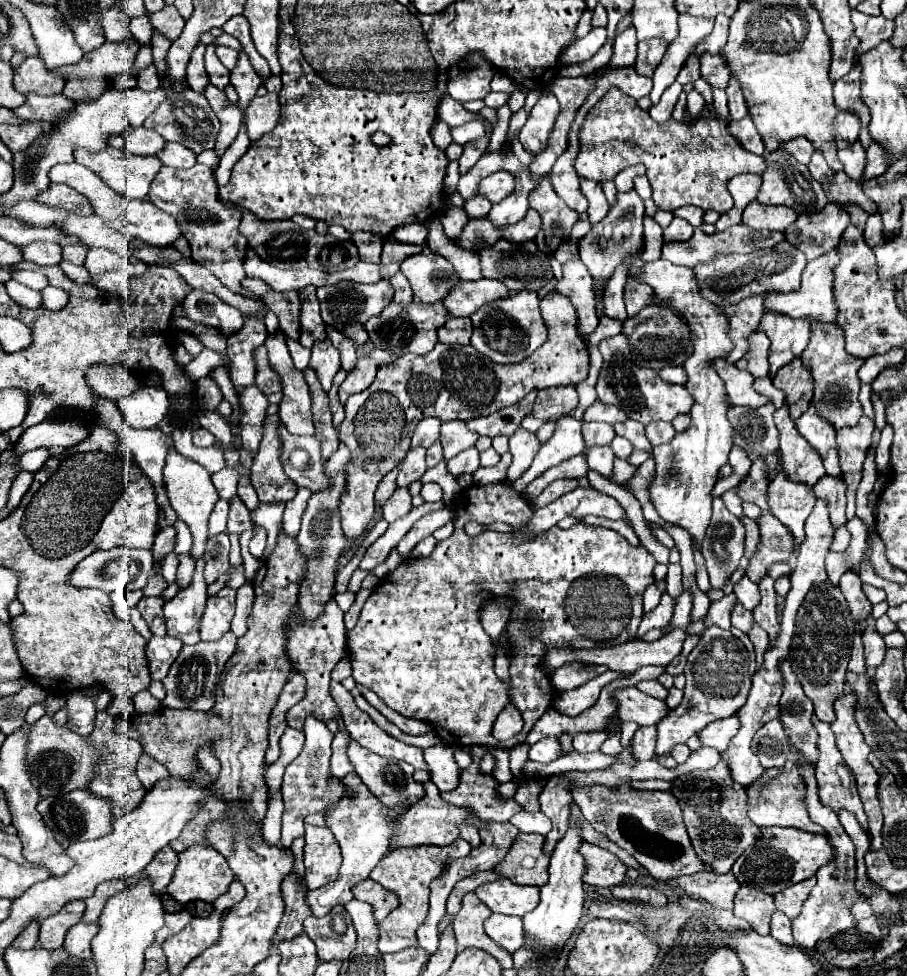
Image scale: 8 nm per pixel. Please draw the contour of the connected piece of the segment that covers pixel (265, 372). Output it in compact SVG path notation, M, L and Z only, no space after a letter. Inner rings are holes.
M260 345L256 349L256 369L258 369L258 377L256 377L256 387L268 397L270 403L278 403L280 401L280 375L276 375L276 371L272 371L272 365L268 363L268 351L264 351L264 345Z

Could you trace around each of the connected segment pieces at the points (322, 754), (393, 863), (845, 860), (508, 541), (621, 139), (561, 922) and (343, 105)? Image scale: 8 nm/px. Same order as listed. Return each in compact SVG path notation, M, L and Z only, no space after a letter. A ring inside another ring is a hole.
M310 717L310 727L304 729L306 733L306 741L304 741L304 749L300 751L300 755L288 763L286 773L284 773L284 783L282 783L282 799L284 799L284 815L282 815L282 843L286 847L292 845L292 841L296 837L304 835L304 817L308 813L320 813L326 807L334 805L344 793L344 785L340 783L340 779L332 779L330 777L330 743L334 739L336 733L332 733L324 723L316 721Z
M458 838L451 845L446 847L418 845L418 847L396 847L388 851L382 861L374 867L372 879L388 885L398 899L400 905L386 917L382 923L378 923L378 951L380 953L394 953L402 951L414 945L416 941L416 929L418 925L424 923L428 915L428 893L430 893L430 883L434 877L442 873L442 863L444 861L454 861L458 858L466 857L472 851L471 845L464 839Z
M798 753L798 765L802 765L802 779L806 783L806 807L808 807L810 819L814 823L818 823L820 827L826 829L832 845L836 847L834 861L818 869L818 873L816 873L816 879L818 879L816 887L812 889L810 897L804 901L802 913L796 919L792 919L792 933L794 933L794 939L796 939L798 947L802 947L802 949L814 949L820 939L828 939L828 937L832 937L832 935L836 935L840 931L848 931L848 929L856 927L856 919L852 917L850 907L862 895L860 895L860 891L856 891L856 885L854 885L854 881L856 881L854 843L852 843L852 839L848 839L848 833L844 831L844 827L838 821L838 815L830 807L824 807L818 801L818 787L816 787L812 763L808 759L804 759L804 755Z
M490 483L490 485L472 485L462 489L454 503L454 533L446 541L438 541L434 551L424 559L404 559L396 571L392 571L368 597L358 617L354 629L348 631L348 659L352 663L352 677L356 683L372 689L390 709L398 711L404 717L428 721L434 725L438 737L454 749L482 745L482 747L500 747L512 749L518 743L526 741L526 735L534 727L534 723L552 707L556 689L552 685L550 675L542 667L544 655L552 647L544 647L544 643L576 643L576 631L572 631L572 623L568 623L568 611L564 611L564 599L568 599L568 589L576 579L588 579L588 575L612 575L612 579L620 579L624 583L624 591L628 591L628 599L632 599L632 623L628 623L628 631L616 639L616 645L628 643L636 639L636 631L640 625L642 611L642 593L654 583L652 569L656 565L654 557L642 547L632 547L622 535L604 527L590 527L578 523L570 529L552 527L544 531L544 535L536 535L528 539L524 535L524 523L532 519L532 505L524 495L512 491L510 483ZM468 521L476 521L482 525L504 521L512 527L510 533L486 531L476 539L462 535L462 529ZM492 601L510 601L510 621L506 625L510 647L510 677L512 683L502 683L494 675L493 663L495 647L492 639L485 633L480 615L486 603ZM506 703L514 703L514 707L522 713L524 729L508 741L494 741L492 725L498 713L506 707Z
M618 87L608 89L596 107L588 111L578 139L580 153L574 161L574 169L580 177L608 181L622 169L642 163L654 191L654 203L664 211L696 205L704 211L718 209L722 213L722 197L730 197L726 191L728 179L740 173L760 175L766 165L762 155L744 151L742 143L728 131L728 123L722 119L670 119L660 125Z
M570 817L568 821L568 831L564 835L564 839L560 839L560 843L556 843L552 857L550 857L550 881L540 887L540 903L534 911L530 911L528 915L524 915L524 935L532 937L552 949L562 949L566 945L566 941L570 939L570 935L574 933L580 915L582 915L582 907L584 907L584 871L586 871L586 863L584 857L578 853L580 845L586 843L580 835L580 821L576 817Z
M320 79L320 83L312 83L312 87L308 87L308 91L304 91L304 95L288 95L288 99L284 99L284 91L280 91L280 107L282 107L282 115L280 115L280 123L268 133L262 135L258 141L250 143L248 151L238 159L238 163L232 169L232 177L230 183L218 189L220 201L222 203L230 203L240 207L242 211L252 211L258 219L264 221L282 221L282 219L290 219L296 213L308 215L316 221L326 221L326 223L336 223L342 225L346 231L356 233L356 231L368 231L380 237L386 237L388 233L392 233L396 227L406 225L406 223L414 223L414 221L426 221L430 217L440 215L438 211L442 209L442 179L446 173L446 165L448 159L444 155L444 151L440 151L432 139L430 139L430 129L436 123L436 109L438 109L438 99L444 93L444 79L438 79L438 89L432 91L422 91L422 93L378 93L372 89L352 89L352 87L332 87L330 83L324 83L324 79ZM312 89L316 89L320 95L318 97L308 97L308 93L312 93ZM374 131L384 131L392 137L392 145L388 147L376 147L370 141L370 135Z

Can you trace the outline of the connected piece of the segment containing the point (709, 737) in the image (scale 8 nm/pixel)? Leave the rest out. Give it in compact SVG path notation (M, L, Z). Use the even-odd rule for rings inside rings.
M736 713L736 715L728 717L728 719L720 719L716 723L710 723L698 735L702 739L702 745L714 747L718 751L726 751L732 735L736 735L738 729L740 729L740 721L738 721L738 713Z

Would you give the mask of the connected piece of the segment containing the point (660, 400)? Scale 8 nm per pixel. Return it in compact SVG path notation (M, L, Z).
M618 333L614 337L606 337L598 345L604 365L600 369L598 381L596 381L596 391L598 399L602 403L612 403L618 405L628 413L630 419L636 419L644 425L650 421L662 419L662 421L672 421L680 413L688 413L692 407L692 397L686 391L684 385L668 385L660 379L658 371L652 369L640 369L632 359L630 359L630 347L628 347L628 337L624 333Z

